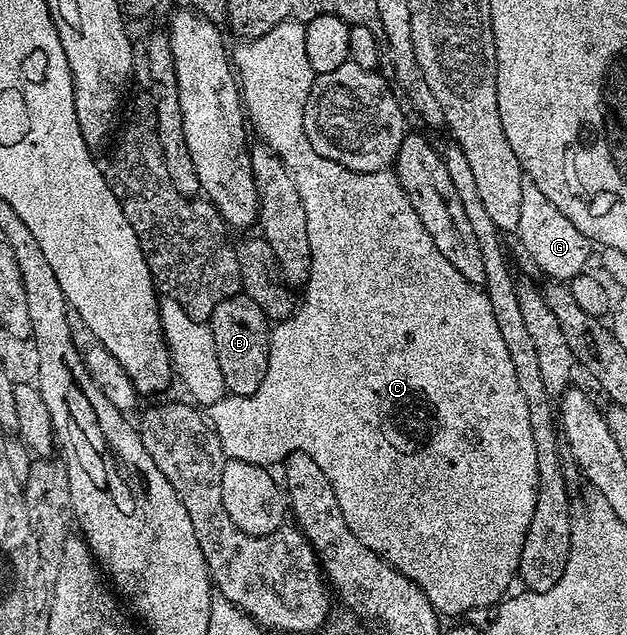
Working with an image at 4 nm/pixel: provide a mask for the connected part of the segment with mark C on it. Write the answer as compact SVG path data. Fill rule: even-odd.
M284 20L273 29L269 29L269 33L252 39L243 46L247 47L241 48L236 55L234 52L233 67L237 72L237 82L245 108L245 115L250 126L254 130L255 127L259 130L258 138L262 142L268 143L273 149L273 153L277 153L277 157L281 157L285 169L289 169L289 173L297 185L297 197L301 197L301 205L305 205L305 225L309 229L311 272L307 278L305 290L302 292L302 294L304 293L303 299L301 295L301 302L291 312L291 316L276 322L270 328L269 361L265 369L265 377L261 381L261 385L257 385L257 393L252 395L228 394L221 401L214 403L212 407L206 408L206 418L209 420L212 429L217 433L217 437L221 441L221 449L227 459L249 461L258 467L271 469L274 468L274 463L276 465L282 464L287 456L292 455L295 451L304 451L309 457L313 457L313 461L317 461L321 473L325 473L325 477L329 477L329 485L333 485L333 494L337 496L337 505L341 505L341 517L345 517L345 525L349 525L349 529L353 529L353 537L357 537L357 541L361 541L361 545L373 549L373 553L380 555L388 565L395 567L405 577L409 577L409 581L416 583L425 593L425 597L429 599L429 605L433 605L433 609L438 611L440 616L459 615L455 617L463 617L466 616L463 615L466 611L475 611L478 607L489 606L488 608L490 608L492 605L498 604L508 594L507 586L510 585L511 578L513 580L516 578L521 549L525 545L525 533L529 529L529 521L533 521L533 509L537 505L537 485L539 484L537 448L533 446L533 429L529 429L529 405L525 405L525 397L521 397L521 388L517 385L517 373L513 373L513 361L509 361L509 349L505 349L505 341L501 341L501 329L497 329L497 321L493 317L493 305L489 305L489 297L482 286L465 281L465 277L461 277L461 273L457 273L457 269L453 269L453 265L449 265L449 261L445 261L445 257L441 257L441 249L437 249L437 245L433 245L433 237L429 237L425 225L421 225L421 217L417 217L405 189L399 183L399 176L395 174L394 170L388 169L386 171L374 171L373 173L354 171L337 161L329 161L329 157L321 157L321 153L317 153L317 149L313 149L313 145L309 145L309 137L305 137L303 106L309 97L309 89L315 83L316 74L309 65L309 56L305 54L304 24L298 20Z

